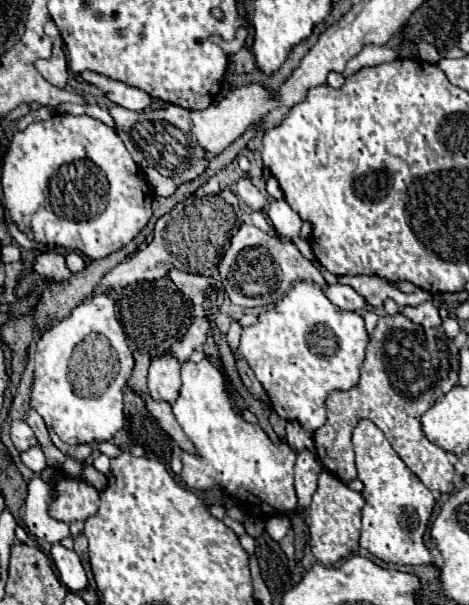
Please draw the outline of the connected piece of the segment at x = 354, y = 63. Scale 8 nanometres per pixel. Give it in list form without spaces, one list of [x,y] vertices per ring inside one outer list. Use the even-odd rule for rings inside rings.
[[[369,43],[369,45],[365,45],[365,47],[361,49],[359,55],[355,55],[355,57],[347,63],[343,75],[349,77],[349,75],[357,73],[357,71],[363,69],[363,67],[381,65],[381,63],[393,63],[395,59],[399,59],[399,55],[397,55],[391,47],[379,47],[379,45],[371,45],[371,43]]]

